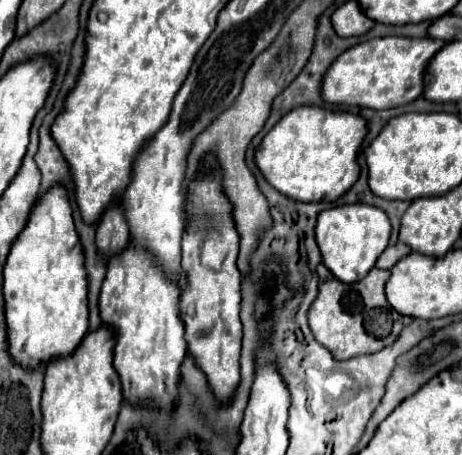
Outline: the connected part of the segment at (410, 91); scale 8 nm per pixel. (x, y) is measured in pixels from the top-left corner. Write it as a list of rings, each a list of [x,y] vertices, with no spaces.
[[[385,36],[365,40],[335,58],[333,66],[329,66],[323,76],[321,96],[325,102],[335,106],[357,106],[371,110],[385,110],[407,104],[421,96],[421,80],[429,58],[443,46],[445,42],[431,38]]]

